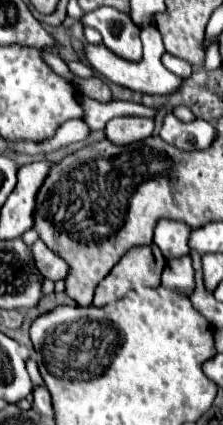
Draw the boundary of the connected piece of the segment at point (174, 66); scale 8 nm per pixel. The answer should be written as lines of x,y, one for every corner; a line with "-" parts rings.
165,54
165,56
163,56
163,64
165,64
173,74
177,74
179,78
189,78
191,72
193,72
189,62
185,62
185,60
181,60
181,58
175,58
175,56
171,56
171,54

